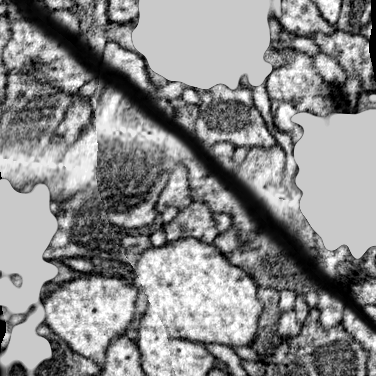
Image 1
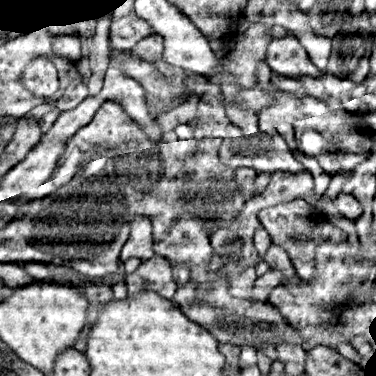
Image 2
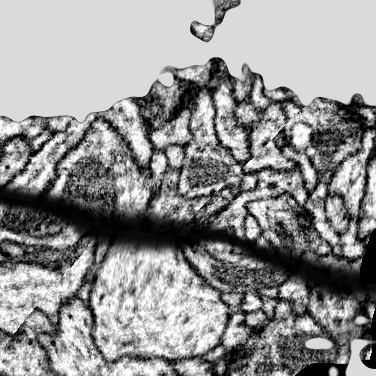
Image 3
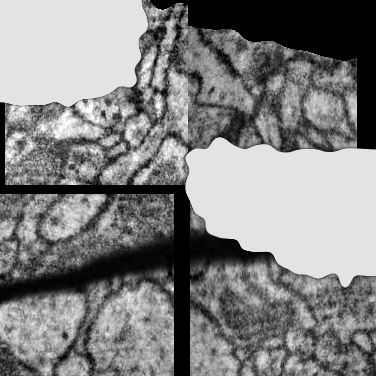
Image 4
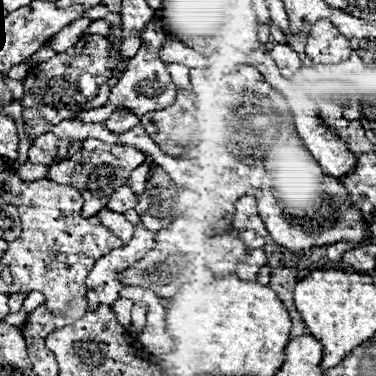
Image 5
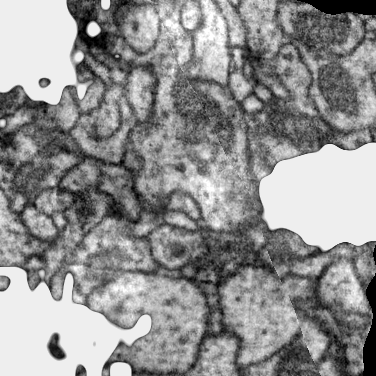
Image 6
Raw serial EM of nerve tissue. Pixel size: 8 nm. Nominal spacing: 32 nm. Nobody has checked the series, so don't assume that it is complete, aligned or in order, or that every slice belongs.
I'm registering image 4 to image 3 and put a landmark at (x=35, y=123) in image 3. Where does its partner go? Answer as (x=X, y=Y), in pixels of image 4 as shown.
(x=107, y=135)

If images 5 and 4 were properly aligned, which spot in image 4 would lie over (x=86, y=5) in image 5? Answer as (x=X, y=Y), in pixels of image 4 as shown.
(x=320, y=126)

